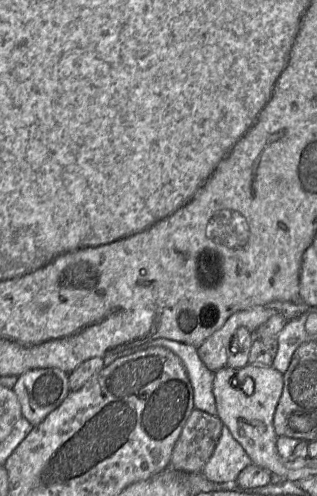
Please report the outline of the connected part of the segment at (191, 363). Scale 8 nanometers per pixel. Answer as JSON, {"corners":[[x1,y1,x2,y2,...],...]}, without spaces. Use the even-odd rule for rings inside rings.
{"corners":[[167,338,149,340,142,346,147,349,153,346,168,348,176,354,184,365,194,393,194,407,217,416,215,397,213,394,214,373,200,359,197,348]]}

